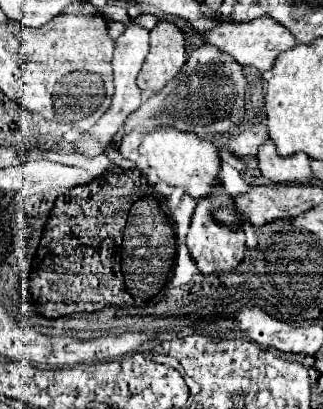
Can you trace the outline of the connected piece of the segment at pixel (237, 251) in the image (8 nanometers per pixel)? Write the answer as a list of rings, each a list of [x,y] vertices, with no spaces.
[[[217,183],[207,197],[197,201],[189,233],[187,233],[187,247],[191,257],[195,259],[201,273],[223,273],[223,271],[235,271],[237,265],[243,261],[245,251],[245,233],[241,229],[229,229],[227,225],[221,225],[213,217],[213,209],[221,209],[221,205],[229,205],[233,209],[233,197],[225,191],[221,183]]]

